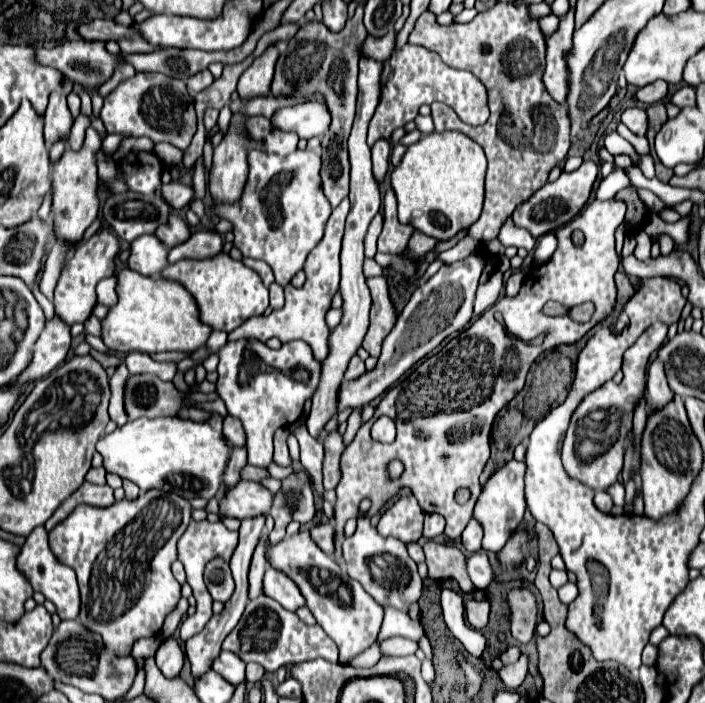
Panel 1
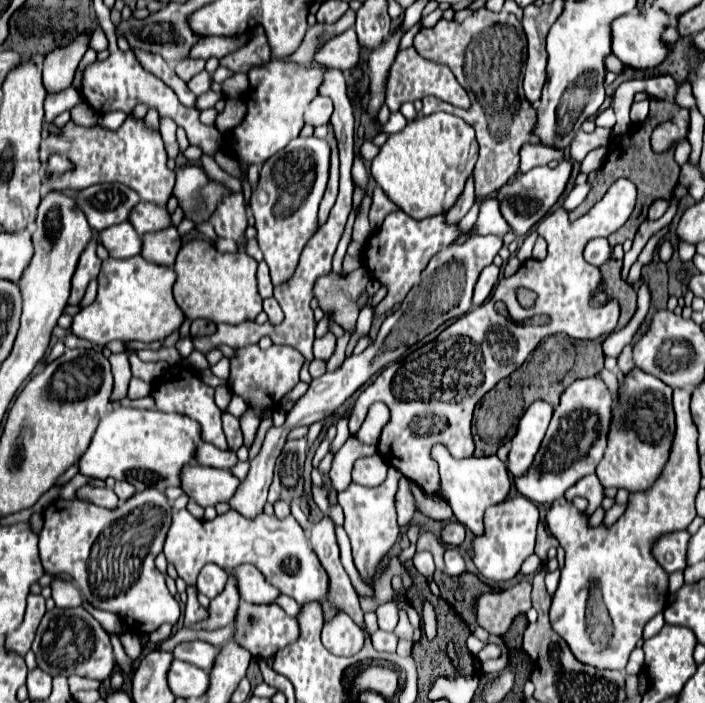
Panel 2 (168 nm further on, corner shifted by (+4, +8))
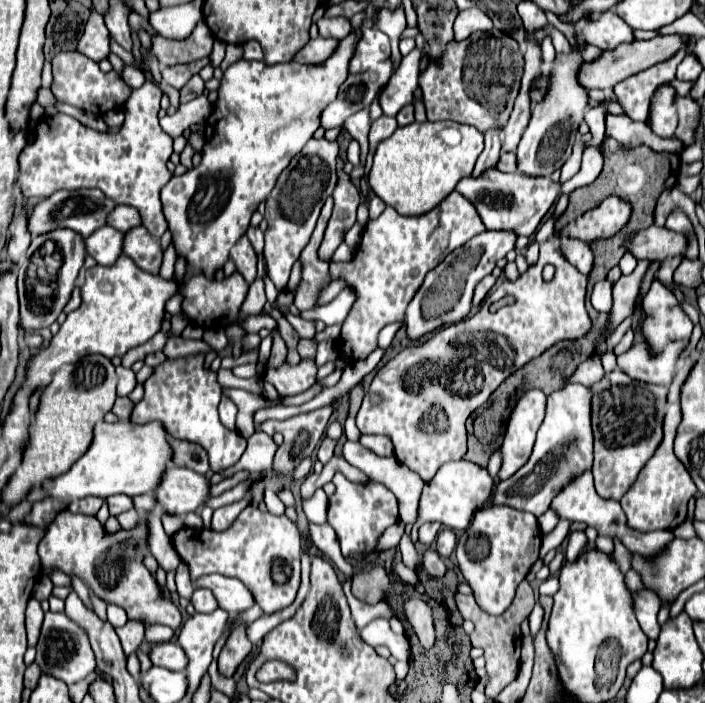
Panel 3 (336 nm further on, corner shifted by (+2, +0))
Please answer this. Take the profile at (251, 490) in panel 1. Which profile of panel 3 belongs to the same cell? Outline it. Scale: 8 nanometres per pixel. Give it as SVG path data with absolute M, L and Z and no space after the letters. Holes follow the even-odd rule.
M169 466L165 470L165 480L157 488L157 502L171 514L189 514L199 512L209 498L209 478L201 476L189 468Z

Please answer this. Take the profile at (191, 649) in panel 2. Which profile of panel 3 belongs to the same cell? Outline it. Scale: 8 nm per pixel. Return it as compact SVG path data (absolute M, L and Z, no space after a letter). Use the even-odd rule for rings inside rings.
M165 642L151 648L149 658L153 666L163 666L169 670L185 670L189 664L189 658L185 656L185 650L177 642Z

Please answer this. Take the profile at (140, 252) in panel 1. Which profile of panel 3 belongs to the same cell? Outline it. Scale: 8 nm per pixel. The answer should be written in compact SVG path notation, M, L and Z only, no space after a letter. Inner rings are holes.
M113 226L99 228L97 232L93 232L93 236L85 238L87 254L91 254L97 260L97 264L111 266L123 254L123 238L125 234L115 230Z

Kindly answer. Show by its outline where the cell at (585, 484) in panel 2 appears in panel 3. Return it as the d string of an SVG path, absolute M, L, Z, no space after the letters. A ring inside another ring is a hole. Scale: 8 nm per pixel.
M549 508L541 518L539 518L539 526L541 526L541 530L543 532L551 532L557 524L559 524L559 514L553 510L553 508Z

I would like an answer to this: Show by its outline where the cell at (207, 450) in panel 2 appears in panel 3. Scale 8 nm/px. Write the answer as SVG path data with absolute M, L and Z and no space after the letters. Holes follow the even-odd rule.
M169 438L173 444L173 462L183 468L191 468L197 474L209 474L209 456L199 444L189 444L183 440Z

